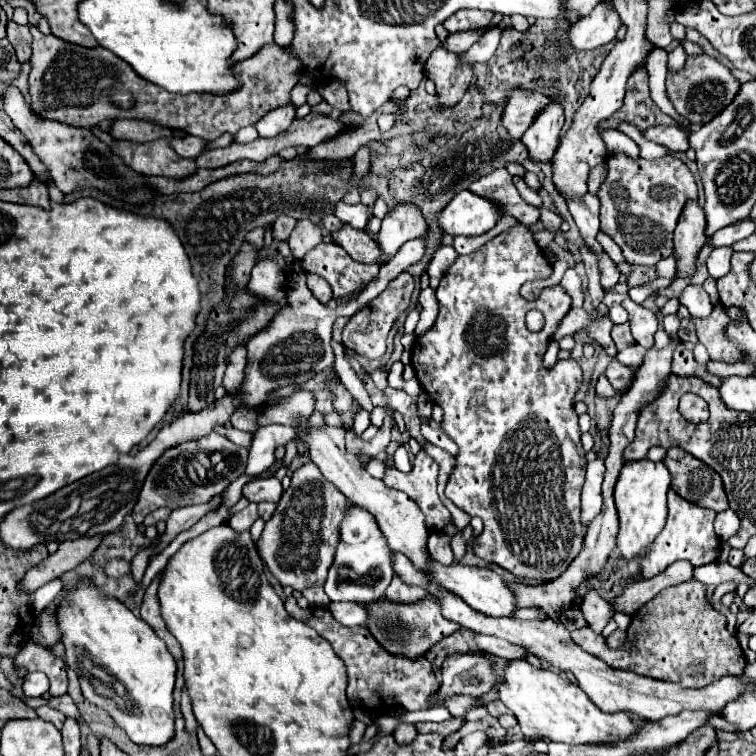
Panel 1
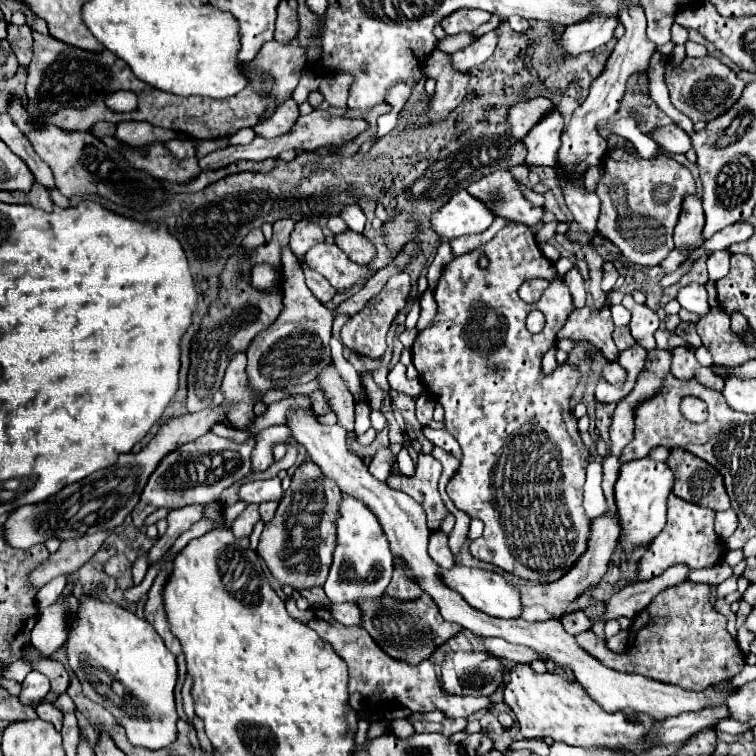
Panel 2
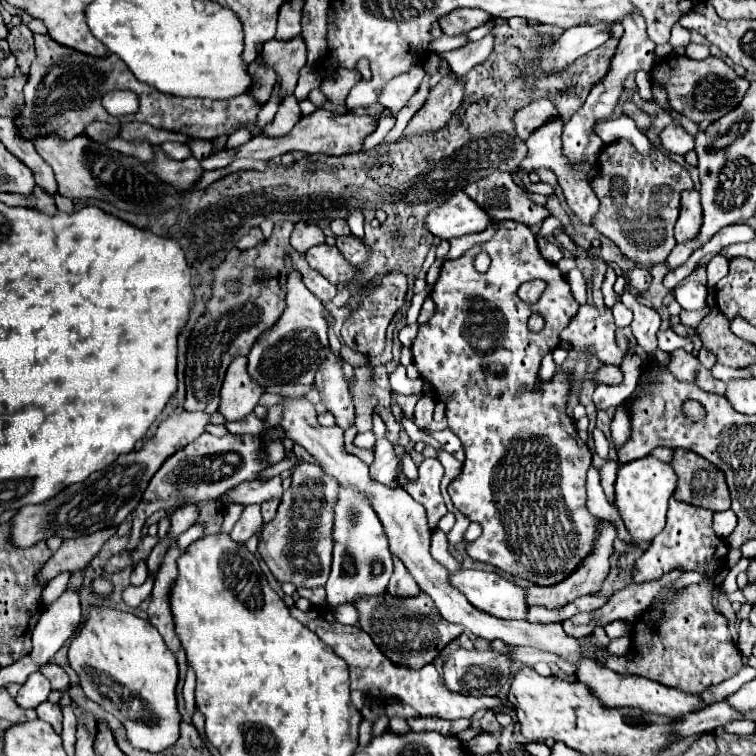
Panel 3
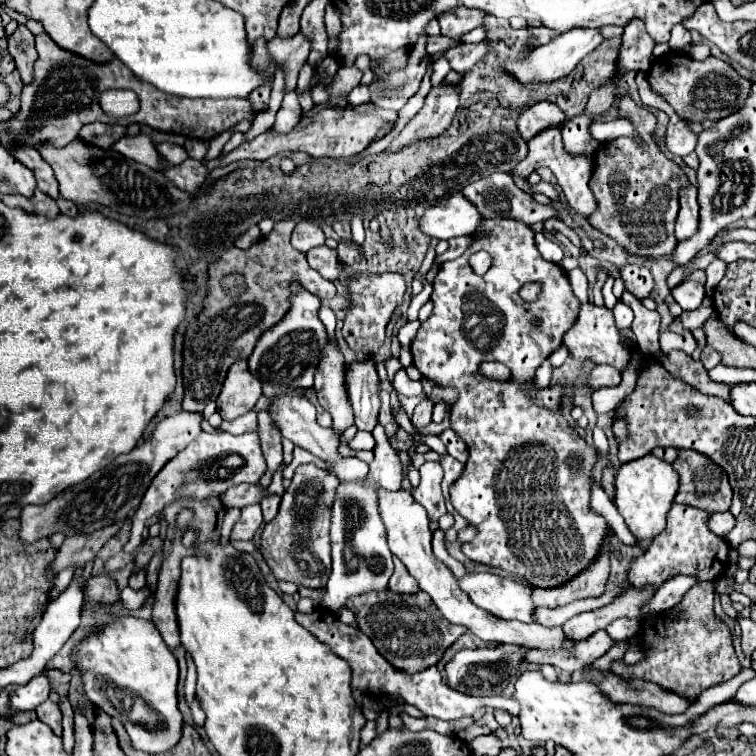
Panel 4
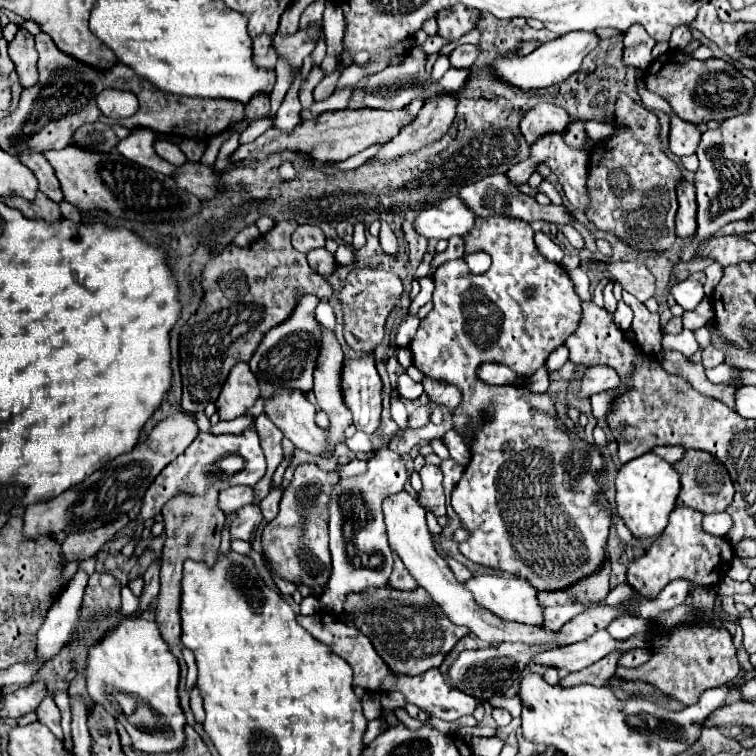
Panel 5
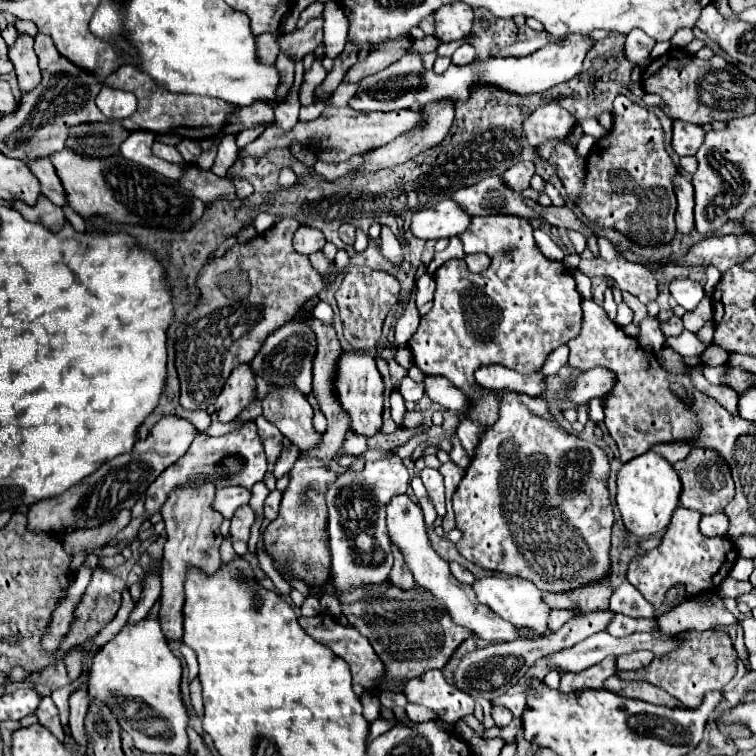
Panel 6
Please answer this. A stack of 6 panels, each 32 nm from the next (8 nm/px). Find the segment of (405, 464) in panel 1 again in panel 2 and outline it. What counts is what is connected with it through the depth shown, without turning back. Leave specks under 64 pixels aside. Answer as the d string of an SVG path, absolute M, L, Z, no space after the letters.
M402 448L396 454L396 464L398 464L398 468L404 468L404 474L406 476L412 476L414 474L414 462L412 462L412 458L410 458L410 454L408 454L406 448Z

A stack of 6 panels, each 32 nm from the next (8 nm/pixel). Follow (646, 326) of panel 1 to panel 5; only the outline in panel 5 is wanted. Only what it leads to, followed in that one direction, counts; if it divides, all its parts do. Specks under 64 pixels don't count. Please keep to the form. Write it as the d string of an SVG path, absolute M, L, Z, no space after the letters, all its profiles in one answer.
M624 292L622 300L632 308L634 312L634 322L632 322L632 330L636 334L636 344L640 346L640 350L644 354L658 354L662 350L660 346L660 338L662 338L662 330L660 330L660 316L656 312L650 312L638 298L634 298L632 294Z

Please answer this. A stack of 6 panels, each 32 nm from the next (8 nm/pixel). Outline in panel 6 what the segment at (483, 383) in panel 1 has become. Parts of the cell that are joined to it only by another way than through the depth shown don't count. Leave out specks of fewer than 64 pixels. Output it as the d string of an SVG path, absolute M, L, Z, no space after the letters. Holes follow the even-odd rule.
M474 216L470 228L460 234L464 242L464 252L484 252L490 256L492 264L482 274L472 274L464 260L448 260L436 272L436 292L432 310L420 320L420 326L408 348L412 352L414 364L428 376L448 378L456 388L466 394L470 404L478 404L488 390L474 380L474 370L484 364L502 364L516 372L540 370L544 358L550 350L566 344L580 332L582 308L580 294L576 292L574 278L570 270L560 262L548 260L536 246L532 236L532 226L528 220L518 216ZM538 416L514 422L514 426L486 428L452 496L456 524L464 532L464 538L456 544L458 552L482 568L526 578L542 592L568 592L602 578L610 572L608 550L614 524L606 490L608 472L606 454L590 454L586 440L562 430L556 420Z

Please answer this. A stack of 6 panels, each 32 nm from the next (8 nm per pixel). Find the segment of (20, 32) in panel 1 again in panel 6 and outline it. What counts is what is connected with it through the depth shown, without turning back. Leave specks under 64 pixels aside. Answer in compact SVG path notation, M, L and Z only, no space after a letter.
M20 34L18 40L8 50L8 58L14 64L14 72L18 76L18 86L22 92L28 92L36 88L36 84L40 84L38 56L32 46L34 46L34 38L28 34Z

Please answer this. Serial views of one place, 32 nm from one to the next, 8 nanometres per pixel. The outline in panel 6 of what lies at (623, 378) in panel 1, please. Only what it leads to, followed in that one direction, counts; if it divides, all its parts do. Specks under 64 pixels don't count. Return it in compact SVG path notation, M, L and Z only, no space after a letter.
M592 368L578 376L576 386L572 386L572 392L568 396L572 396L574 402L582 404L594 396L602 396L604 392L610 392L612 384L616 384L616 376L612 376L608 368Z

